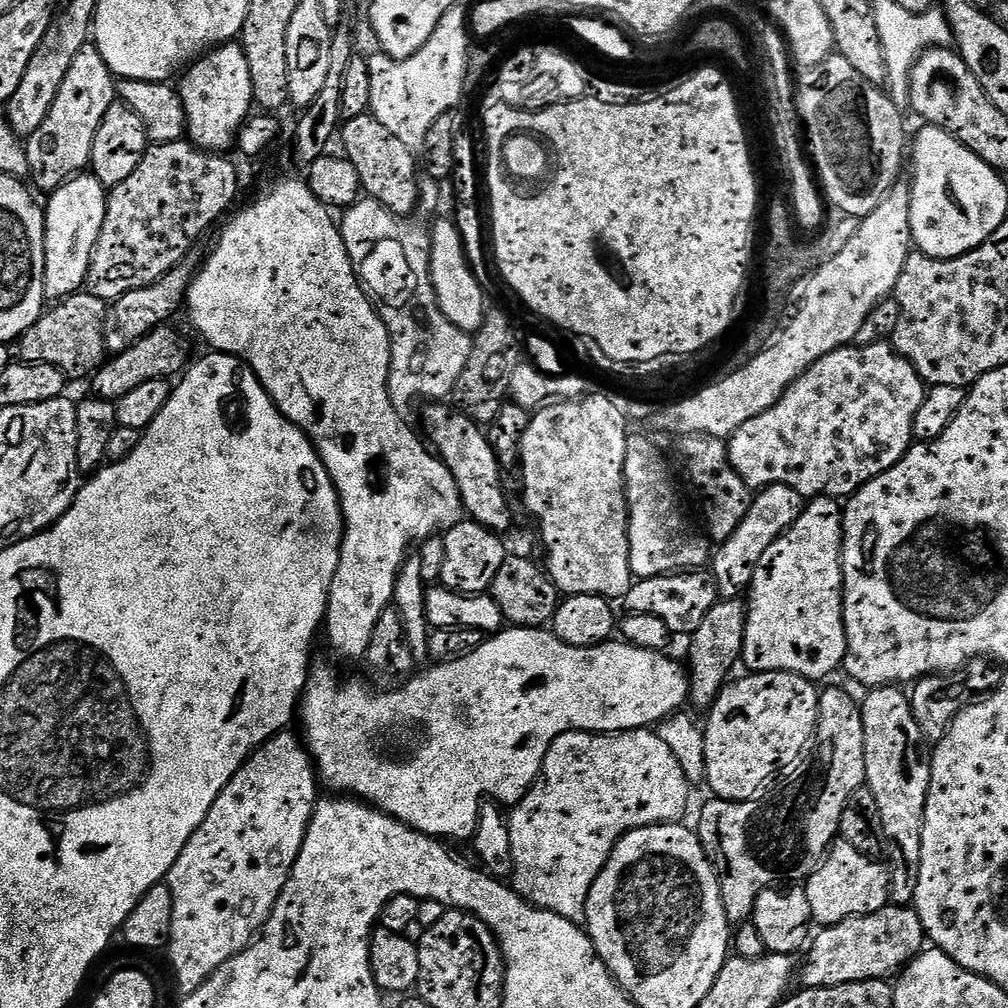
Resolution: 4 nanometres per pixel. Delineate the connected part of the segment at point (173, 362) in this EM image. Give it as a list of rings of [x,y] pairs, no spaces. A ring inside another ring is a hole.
[[[161,326],[124,351],[105,359],[103,366],[90,377],[91,391],[103,400],[115,402],[122,398],[122,394],[130,394],[130,390],[142,386],[142,382],[172,378],[172,375],[175,377],[183,373],[185,368],[186,359],[184,360],[184,348],[180,345],[179,334],[172,329],[172,326]]]

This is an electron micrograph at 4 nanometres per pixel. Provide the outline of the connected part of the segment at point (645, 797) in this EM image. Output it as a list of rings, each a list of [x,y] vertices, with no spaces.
[[[654,730],[562,734],[550,746],[540,777],[508,816],[517,894],[537,908],[583,921],[590,886],[616,843],[635,828],[683,821],[688,791],[682,766]]]

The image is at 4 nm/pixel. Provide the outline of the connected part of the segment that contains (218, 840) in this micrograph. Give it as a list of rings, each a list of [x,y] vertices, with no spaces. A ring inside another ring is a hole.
[[[292,730],[277,732],[249,756],[234,778],[230,778],[214,806],[210,806],[210,814],[206,814],[202,826],[194,830],[190,842],[186,842],[182,854],[178,854],[178,862],[174,862],[166,877],[174,898],[174,926],[170,930],[166,955],[172,959],[181,993],[198,990],[222,962],[247,948],[272,917],[274,906],[302,850],[312,811],[316,809],[316,784],[318,773],[301,737],[297,733],[295,736]]]

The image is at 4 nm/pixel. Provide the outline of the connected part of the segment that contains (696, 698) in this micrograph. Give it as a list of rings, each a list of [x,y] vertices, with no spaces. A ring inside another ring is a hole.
[[[743,599],[717,600],[714,606],[706,614],[706,619],[698,625],[698,630],[690,634],[692,640],[688,644],[688,664],[686,660],[686,675],[688,677],[688,700],[696,708],[711,709],[712,704],[720,696],[720,691],[725,684],[729,683],[733,675],[732,667],[741,663],[744,654],[744,643],[746,642],[746,618],[748,617],[748,605]]]

